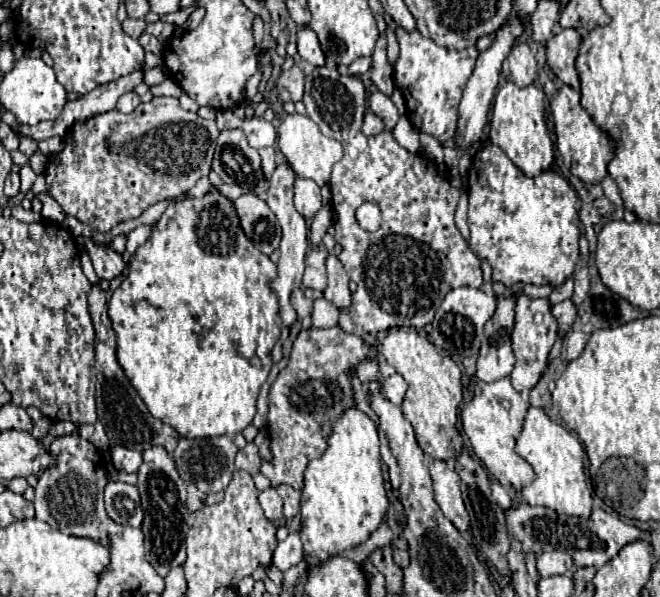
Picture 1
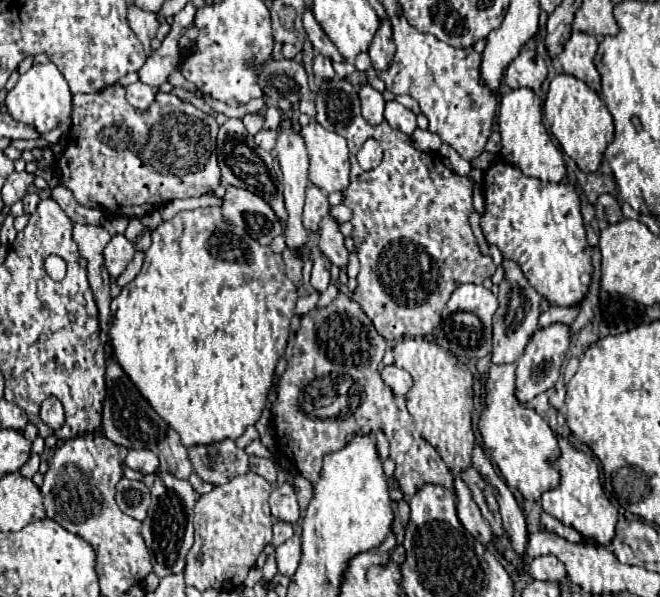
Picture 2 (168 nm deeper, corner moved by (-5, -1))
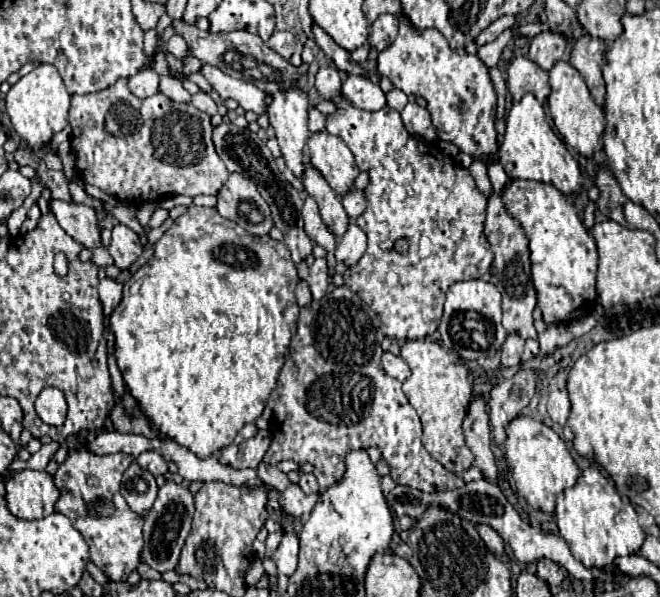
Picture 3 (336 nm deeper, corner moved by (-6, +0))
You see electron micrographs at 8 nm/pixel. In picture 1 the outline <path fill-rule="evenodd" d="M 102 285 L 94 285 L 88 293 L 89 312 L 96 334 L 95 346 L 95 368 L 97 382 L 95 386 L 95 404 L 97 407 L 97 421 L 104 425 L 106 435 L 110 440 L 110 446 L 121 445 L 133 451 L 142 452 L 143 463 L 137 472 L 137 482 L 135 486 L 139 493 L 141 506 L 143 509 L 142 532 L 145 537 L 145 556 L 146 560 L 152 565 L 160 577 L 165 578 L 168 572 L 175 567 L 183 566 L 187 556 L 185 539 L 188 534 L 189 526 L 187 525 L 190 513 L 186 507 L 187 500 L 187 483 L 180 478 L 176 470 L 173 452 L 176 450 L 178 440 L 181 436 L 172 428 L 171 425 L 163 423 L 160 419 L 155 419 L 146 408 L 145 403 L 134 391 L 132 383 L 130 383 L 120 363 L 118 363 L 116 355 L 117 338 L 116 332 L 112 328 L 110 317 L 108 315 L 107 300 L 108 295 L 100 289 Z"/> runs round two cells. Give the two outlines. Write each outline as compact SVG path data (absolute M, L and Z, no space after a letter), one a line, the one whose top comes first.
M94 285L88 293L89 312L96 334L95 346L95 368L97 382L95 386L95 404L97 407L97 421L104 425L106 435L110 440L110 446L121 445L133 451L144 452L145 449L153 445L163 445L173 456L178 440L181 436L171 425L163 423L160 419L155 419L146 408L145 403L134 391L116 355L117 338L116 332L112 328L108 315L107 300L108 295L100 289L102 285Z
M153 445L142 452L143 463L137 472L135 486L143 509L142 532L146 560L160 577L165 578L175 567L183 566L187 556L185 539L190 513L186 507L187 483L180 478L173 456L163 445Z

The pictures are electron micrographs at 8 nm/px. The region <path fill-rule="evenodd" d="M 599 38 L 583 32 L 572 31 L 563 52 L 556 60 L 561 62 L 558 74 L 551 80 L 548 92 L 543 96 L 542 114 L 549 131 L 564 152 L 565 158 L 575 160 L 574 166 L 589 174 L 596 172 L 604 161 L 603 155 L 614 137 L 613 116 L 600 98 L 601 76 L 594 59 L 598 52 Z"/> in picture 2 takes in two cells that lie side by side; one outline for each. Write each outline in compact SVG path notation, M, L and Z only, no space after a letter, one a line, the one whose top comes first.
M572 31L569 41L566 42L556 62L557 64L561 62L559 68L562 72L576 76L585 81L591 90L601 93L601 76L594 63L598 43L599 38L593 35Z
M559 70L551 80L548 92L543 96L542 114L549 131L564 152L565 158L575 160L574 166L589 174L596 172L604 161L603 155L614 137L611 116L600 93L591 90L585 81Z

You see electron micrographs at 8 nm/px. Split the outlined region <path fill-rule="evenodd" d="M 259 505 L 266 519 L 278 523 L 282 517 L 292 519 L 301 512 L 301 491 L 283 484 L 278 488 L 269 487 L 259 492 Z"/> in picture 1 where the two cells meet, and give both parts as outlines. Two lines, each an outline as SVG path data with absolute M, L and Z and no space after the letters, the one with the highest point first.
M283 484L278 486L277 492L283 501L283 517L292 519L301 512L301 491L296 491L292 486Z
M270 486L268 489L259 492L258 501L266 519L275 523L278 523L278 521L282 519L283 501L277 492L277 488Z

